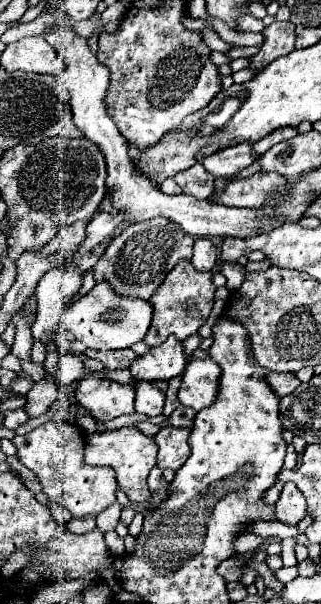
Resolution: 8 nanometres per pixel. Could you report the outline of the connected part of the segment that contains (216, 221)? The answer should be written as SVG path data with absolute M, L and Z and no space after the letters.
M47 26L49 34L45 34L47 42L51 46L55 46L55 50L59 54L65 56L67 60L67 70L63 74L63 86L69 90L71 94L71 110L73 110L73 122L77 128L81 128L85 132L85 138L89 138L91 142L95 142L101 152L107 158L107 190L111 192L111 202L113 206L121 208L117 216L109 216L109 214L99 214L95 216L95 220L87 226L87 238L79 248L79 254L75 254L73 258L69 258L69 262L85 256L91 252L93 246L97 246L103 238L111 236L113 230L127 220L149 220L155 216L165 216L169 220L173 220L175 224L179 224L187 234L195 236L195 238L203 238L203 236L237 236L237 238L251 238L259 232L261 226L267 224L265 216L259 216L259 210L249 210L249 208L229 208L229 206L221 206L209 200L195 200L191 196L179 194L179 196L167 196L161 190L155 190L155 186L151 184L149 178L145 178L143 174L139 174L135 170L135 166L131 166L131 158L127 154L127 142L121 136L121 132L117 130L115 122L111 120L111 116L105 110L105 92L109 86L109 70L97 60L97 56L89 50L87 40L81 38L71 26Z

